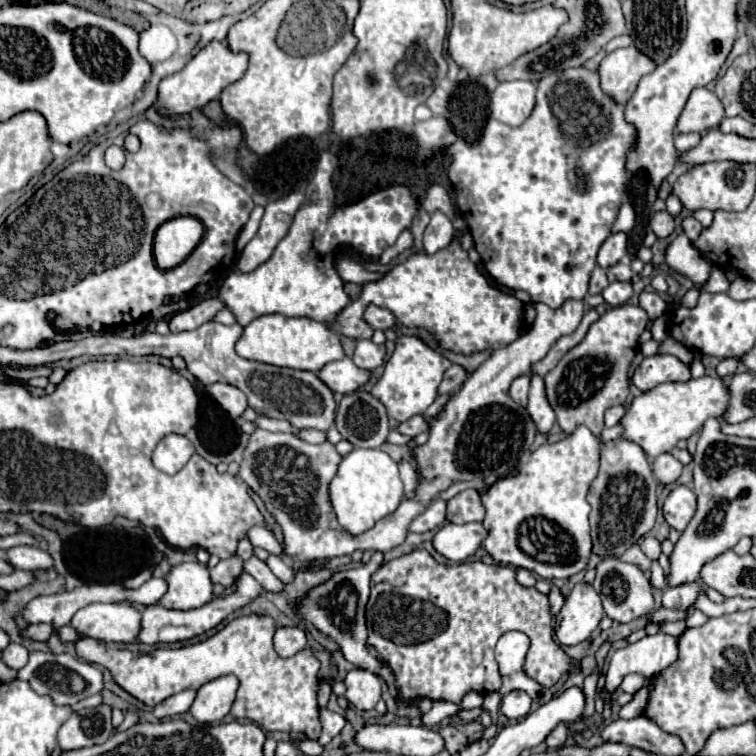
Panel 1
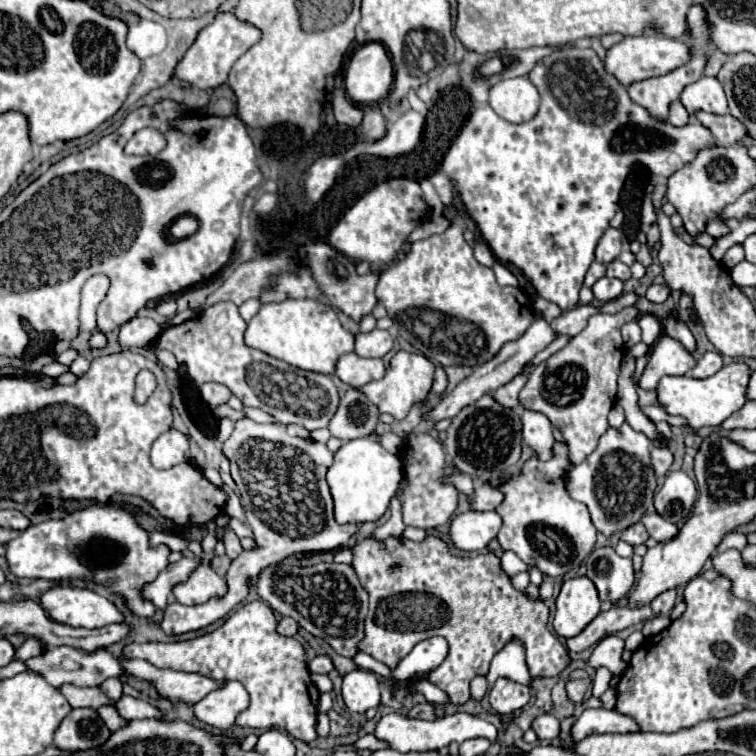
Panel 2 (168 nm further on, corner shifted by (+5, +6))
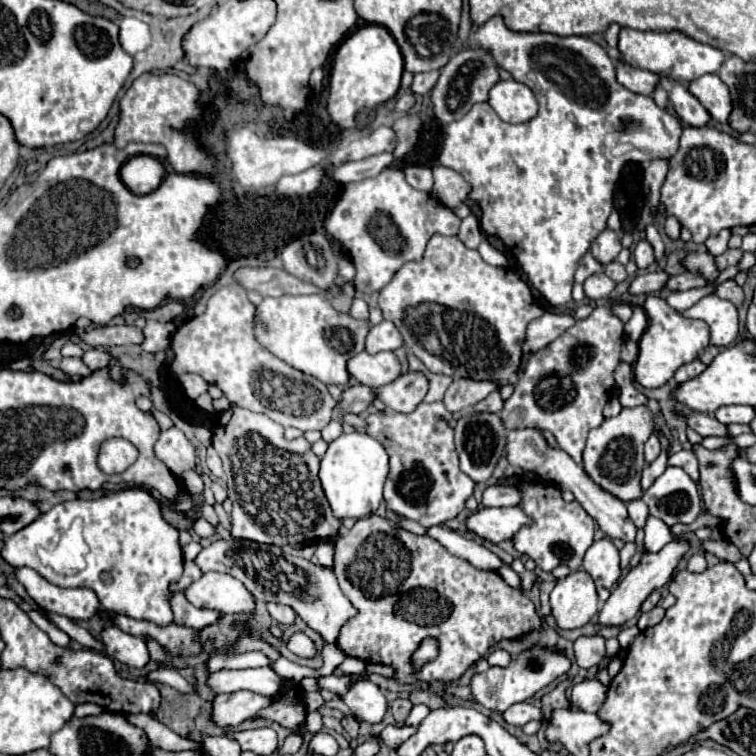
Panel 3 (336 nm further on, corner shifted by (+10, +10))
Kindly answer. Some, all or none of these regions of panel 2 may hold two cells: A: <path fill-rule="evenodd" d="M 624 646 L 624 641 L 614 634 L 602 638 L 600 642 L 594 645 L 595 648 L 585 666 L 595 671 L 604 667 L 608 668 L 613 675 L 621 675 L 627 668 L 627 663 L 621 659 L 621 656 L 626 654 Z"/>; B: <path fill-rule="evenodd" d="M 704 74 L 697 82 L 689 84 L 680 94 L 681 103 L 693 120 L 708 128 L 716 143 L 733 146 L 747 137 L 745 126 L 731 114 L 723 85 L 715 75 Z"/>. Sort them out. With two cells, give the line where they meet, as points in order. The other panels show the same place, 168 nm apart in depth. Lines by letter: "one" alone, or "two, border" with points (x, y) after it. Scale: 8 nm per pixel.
A: one
B: two, border (727, 113), (718, 114), (698, 110), (692, 117)

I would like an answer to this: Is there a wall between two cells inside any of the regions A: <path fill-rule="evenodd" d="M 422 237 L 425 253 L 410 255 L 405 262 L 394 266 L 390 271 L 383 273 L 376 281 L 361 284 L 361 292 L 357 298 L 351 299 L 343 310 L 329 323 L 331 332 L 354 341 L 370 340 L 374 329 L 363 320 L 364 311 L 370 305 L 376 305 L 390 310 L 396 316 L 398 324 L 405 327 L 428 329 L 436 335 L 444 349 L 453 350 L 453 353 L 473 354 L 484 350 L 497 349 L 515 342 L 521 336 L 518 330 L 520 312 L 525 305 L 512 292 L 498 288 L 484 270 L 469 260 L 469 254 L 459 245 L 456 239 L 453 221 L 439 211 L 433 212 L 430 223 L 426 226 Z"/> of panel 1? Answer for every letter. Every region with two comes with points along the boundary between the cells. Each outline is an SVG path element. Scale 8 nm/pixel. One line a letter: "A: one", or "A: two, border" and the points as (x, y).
A: two, border (455, 237), (447, 246), (438, 251), (432, 254), (424, 253)

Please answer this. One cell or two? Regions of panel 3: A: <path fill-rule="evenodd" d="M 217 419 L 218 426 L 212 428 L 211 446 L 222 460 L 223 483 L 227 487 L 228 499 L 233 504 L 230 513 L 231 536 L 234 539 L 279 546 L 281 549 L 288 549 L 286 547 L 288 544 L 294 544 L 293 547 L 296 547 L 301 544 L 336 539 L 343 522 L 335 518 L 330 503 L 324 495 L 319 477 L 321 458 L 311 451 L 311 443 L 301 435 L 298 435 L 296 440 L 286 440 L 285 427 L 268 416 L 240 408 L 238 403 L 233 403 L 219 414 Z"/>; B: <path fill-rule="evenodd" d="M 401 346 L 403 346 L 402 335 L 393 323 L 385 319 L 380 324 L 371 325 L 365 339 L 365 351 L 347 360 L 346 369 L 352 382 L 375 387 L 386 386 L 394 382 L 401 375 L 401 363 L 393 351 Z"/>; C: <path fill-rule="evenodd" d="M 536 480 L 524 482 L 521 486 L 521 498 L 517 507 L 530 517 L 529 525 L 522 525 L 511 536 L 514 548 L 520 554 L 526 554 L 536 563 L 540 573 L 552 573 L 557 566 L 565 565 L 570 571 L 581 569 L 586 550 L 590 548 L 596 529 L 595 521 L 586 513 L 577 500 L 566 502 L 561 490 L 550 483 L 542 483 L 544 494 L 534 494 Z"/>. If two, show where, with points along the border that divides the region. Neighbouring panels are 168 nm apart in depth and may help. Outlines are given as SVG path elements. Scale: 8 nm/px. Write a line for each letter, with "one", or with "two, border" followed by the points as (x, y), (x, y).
A: one
B: two, border (364, 351), (369, 353), (376, 353), (382, 350), (392, 351)
C: one

